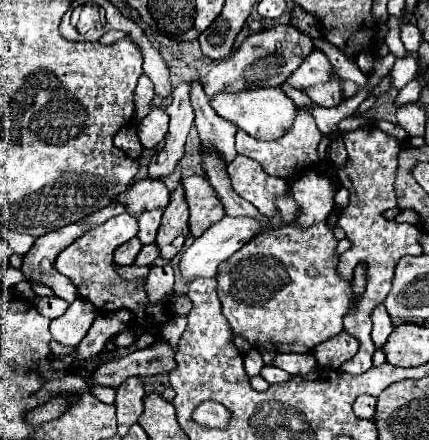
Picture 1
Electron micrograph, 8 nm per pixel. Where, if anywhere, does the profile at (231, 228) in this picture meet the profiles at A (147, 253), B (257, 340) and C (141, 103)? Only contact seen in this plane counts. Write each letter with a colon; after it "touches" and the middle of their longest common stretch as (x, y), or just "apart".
A: apart
B: touches (235, 252)
C: apart

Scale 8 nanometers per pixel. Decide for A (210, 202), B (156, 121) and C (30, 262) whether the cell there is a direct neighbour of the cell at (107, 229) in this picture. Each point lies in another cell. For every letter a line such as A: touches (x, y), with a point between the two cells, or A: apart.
A: apart
B: apart
C: touches (71, 244)

